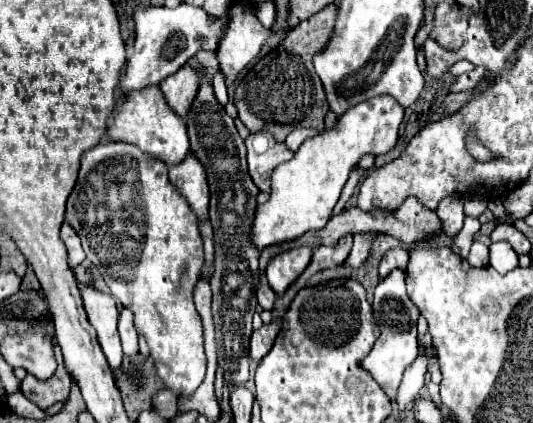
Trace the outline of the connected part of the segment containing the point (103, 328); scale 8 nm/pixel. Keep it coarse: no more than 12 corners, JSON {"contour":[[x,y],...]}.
{"contour":[[82,288],[88,320],[110,368],[124,354],[114,296]]}

